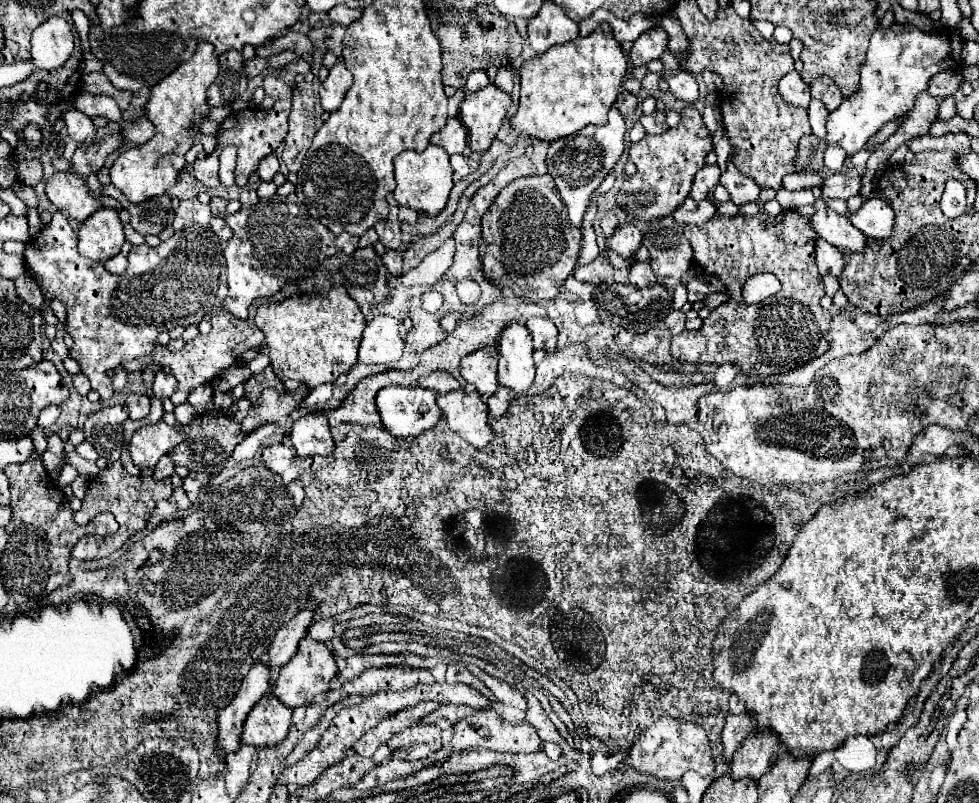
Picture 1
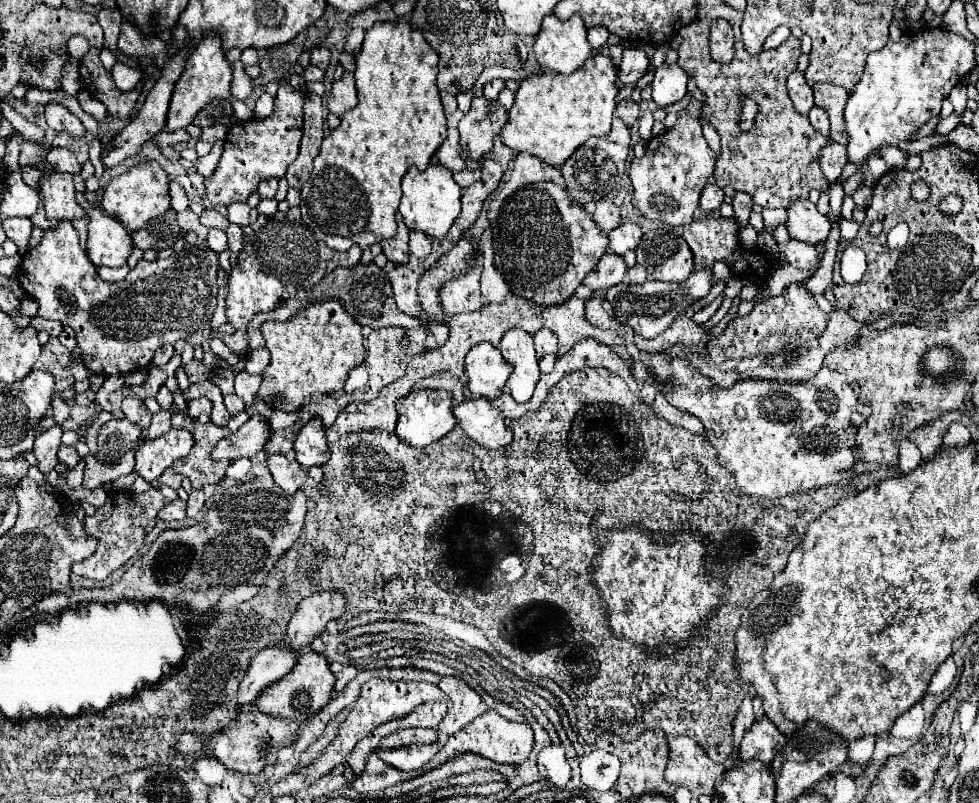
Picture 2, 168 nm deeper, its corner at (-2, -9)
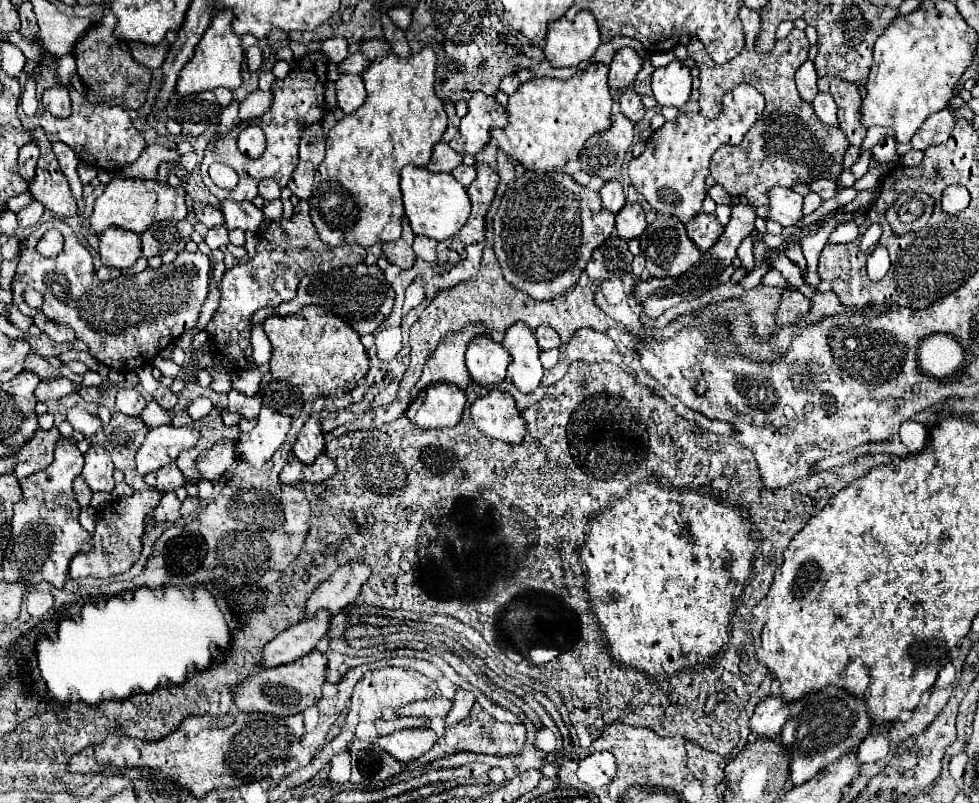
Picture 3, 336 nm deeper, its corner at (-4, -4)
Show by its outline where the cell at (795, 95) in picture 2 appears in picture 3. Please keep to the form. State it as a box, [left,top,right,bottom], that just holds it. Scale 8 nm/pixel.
[796,60,818,102]

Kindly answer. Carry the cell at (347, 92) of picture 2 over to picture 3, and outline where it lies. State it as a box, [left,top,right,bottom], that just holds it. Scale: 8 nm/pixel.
[336,74,366,114]

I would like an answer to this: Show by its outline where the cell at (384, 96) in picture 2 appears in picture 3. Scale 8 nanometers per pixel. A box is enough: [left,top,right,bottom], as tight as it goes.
[310,46,448,248]

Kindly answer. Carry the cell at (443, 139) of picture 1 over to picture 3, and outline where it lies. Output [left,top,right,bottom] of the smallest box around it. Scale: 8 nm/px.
[426,126,462,172]

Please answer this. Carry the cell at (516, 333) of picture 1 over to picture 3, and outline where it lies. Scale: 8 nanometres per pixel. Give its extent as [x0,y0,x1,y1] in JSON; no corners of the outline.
[502,324,542,394]

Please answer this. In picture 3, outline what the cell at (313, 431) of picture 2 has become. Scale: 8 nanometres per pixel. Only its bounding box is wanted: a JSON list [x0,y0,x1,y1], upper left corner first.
[294,412,324,464]

